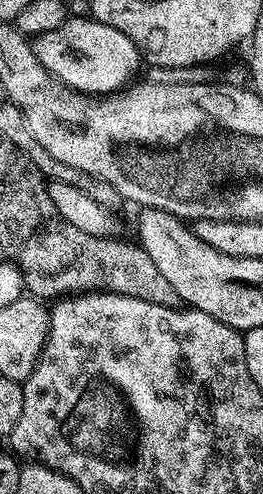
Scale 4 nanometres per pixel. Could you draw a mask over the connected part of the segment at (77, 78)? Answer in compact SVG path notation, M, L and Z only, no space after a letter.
M91 16L69 17L58 28L37 35L34 49L38 60L72 90L89 96L112 96L133 81L136 69L142 66L139 50L127 36L110 24L102 24Z

